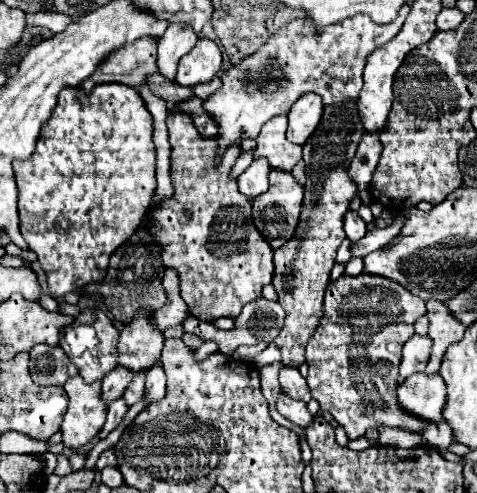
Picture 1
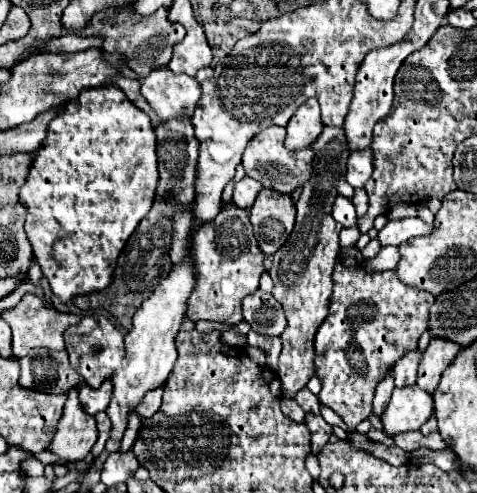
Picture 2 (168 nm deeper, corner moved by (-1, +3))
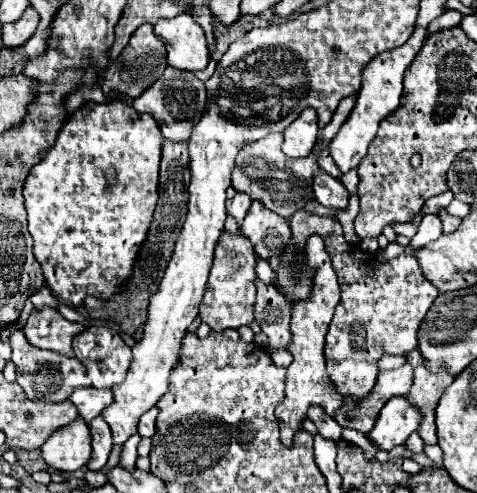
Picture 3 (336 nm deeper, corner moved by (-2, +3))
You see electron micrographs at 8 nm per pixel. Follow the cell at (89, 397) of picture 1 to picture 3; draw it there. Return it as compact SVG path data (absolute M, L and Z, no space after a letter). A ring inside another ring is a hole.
M77 417L69 427L53 433L41 447L43 459L51 469L75 473L87 465L91 457L91 435L89 425Z

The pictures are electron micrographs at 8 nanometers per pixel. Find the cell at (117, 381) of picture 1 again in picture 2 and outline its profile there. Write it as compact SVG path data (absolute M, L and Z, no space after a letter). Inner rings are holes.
M102 383L100 389L92 389L88 385L82 385L78 389L78 397L80 397L80 405L88 415L96 415L98 411L106 411L106 407L110 405L110 397L112 397L112 383Z

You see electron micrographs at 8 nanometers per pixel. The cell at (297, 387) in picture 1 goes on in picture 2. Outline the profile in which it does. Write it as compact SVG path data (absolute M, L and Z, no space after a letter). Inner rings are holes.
M304 387L304 391L300 391L300 395L296 395L296 403L298 403L306 413L320 415L320 401L318 401L318 397L312 395L306 387Z

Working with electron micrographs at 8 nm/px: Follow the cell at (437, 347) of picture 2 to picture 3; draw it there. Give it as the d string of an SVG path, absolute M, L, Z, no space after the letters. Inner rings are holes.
M425 363L415 367L415 377L413 377L413 387L409 391L409 401L417 405L423 413L423 423L419 427L419 435L425 443L435 445L437 435L435 435L435 407L439 403L439 397L443 391L453 383L453 377L445 367L439 367L437 373L431 373Z

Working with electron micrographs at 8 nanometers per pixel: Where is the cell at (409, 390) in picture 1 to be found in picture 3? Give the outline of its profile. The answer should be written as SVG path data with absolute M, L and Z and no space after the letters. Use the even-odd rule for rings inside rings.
M393 397L379 413L369 439L385 451L407 441L407 437L421 425L421 413L405 397Z

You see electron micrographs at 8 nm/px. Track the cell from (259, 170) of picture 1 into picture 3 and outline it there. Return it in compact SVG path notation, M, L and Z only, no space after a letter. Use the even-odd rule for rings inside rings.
M237 191L235 197L227 201L227 213L233 215L237 219L237 223L241 225L245 215L247 215L247 211L249 211L249 207L251 207L251 203L253 201L249 199L249 195L241 195L241 191Z

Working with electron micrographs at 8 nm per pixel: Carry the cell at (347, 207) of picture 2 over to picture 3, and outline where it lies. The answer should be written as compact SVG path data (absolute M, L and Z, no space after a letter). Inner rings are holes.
M319 171L313 177L313 195L321 205L333 211L347 209L347 203L349 203L349 191L345 191L339 179L333 179L325 171Z

